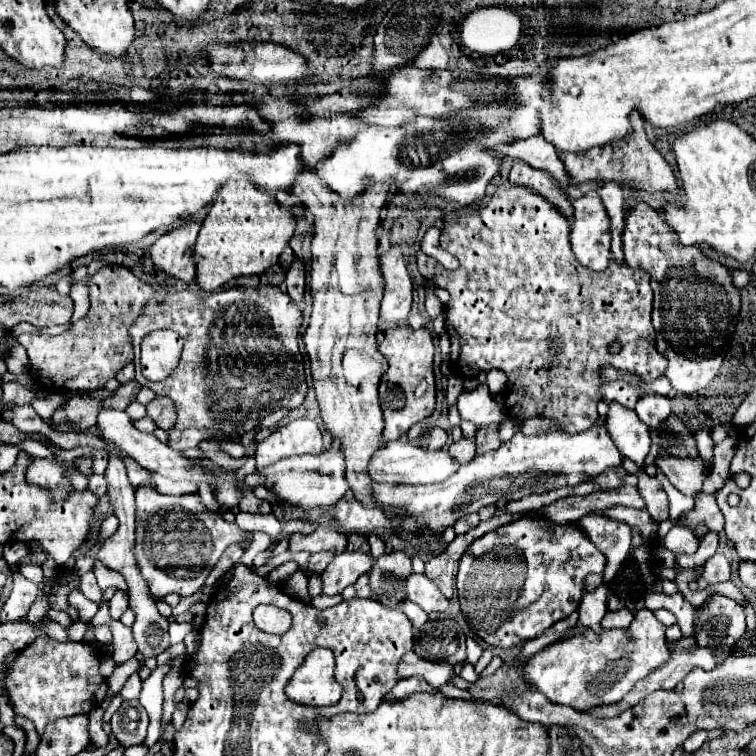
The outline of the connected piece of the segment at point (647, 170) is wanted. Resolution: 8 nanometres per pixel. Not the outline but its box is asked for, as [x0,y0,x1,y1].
[558,110,678,196]

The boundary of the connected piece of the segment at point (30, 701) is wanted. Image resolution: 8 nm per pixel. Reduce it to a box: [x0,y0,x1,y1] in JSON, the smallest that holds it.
[6,638,106,734]

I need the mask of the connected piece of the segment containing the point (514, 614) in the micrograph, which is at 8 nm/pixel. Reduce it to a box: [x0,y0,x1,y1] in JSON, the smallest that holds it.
[458,514,606,648]

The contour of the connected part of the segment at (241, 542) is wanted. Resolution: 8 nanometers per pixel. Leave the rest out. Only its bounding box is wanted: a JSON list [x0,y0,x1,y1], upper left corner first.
[134,488,254,596]

